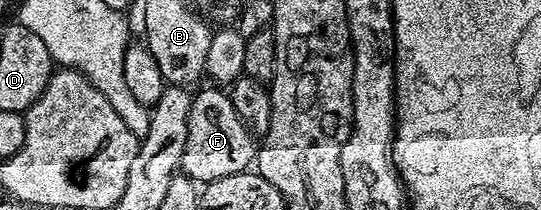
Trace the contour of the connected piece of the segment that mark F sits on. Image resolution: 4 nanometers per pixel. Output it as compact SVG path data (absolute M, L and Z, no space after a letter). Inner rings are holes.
M210 86L194 93L189 110L189 134L179 163L182 175L190 176L200 185L225 178L229 174L246 172L256 163L257 140L241 122L230 95L222 87Z

